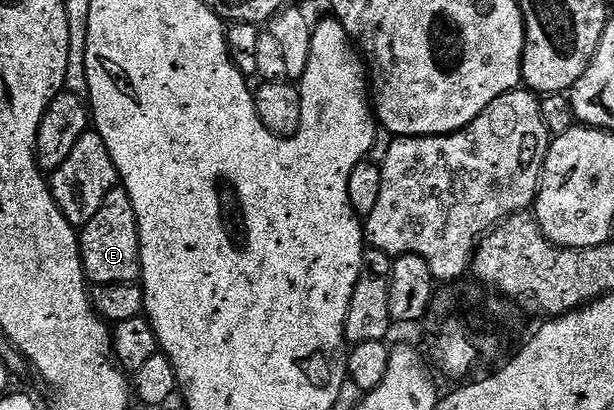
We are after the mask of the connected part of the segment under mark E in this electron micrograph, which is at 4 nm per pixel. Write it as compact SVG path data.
M111 190L109 196L105 196L105 204L97 208L97 216L93 216L89 224L82 226L78 235L79 255L88 283L100 286L140 281L143 269L139 259L139 225L126 190Z

